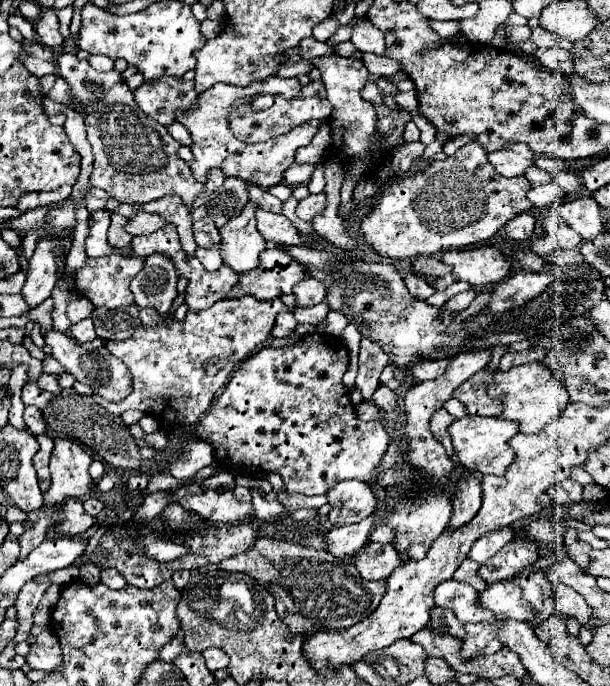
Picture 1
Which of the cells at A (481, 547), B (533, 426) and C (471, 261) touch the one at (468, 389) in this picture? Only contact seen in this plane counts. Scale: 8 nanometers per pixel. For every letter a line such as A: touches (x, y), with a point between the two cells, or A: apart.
A: apart
B: touches (494, 398)
C: apart

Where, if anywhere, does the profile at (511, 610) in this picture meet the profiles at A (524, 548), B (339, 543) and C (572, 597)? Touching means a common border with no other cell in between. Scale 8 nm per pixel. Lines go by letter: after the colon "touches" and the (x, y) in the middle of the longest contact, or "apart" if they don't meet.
A: touches (498, 580)
B: apart
C: apart

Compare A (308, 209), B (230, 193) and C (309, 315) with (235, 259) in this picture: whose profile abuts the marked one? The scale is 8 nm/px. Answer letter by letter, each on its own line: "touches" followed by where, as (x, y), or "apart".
A: apart
B: touches (235, 215)
C: apart

